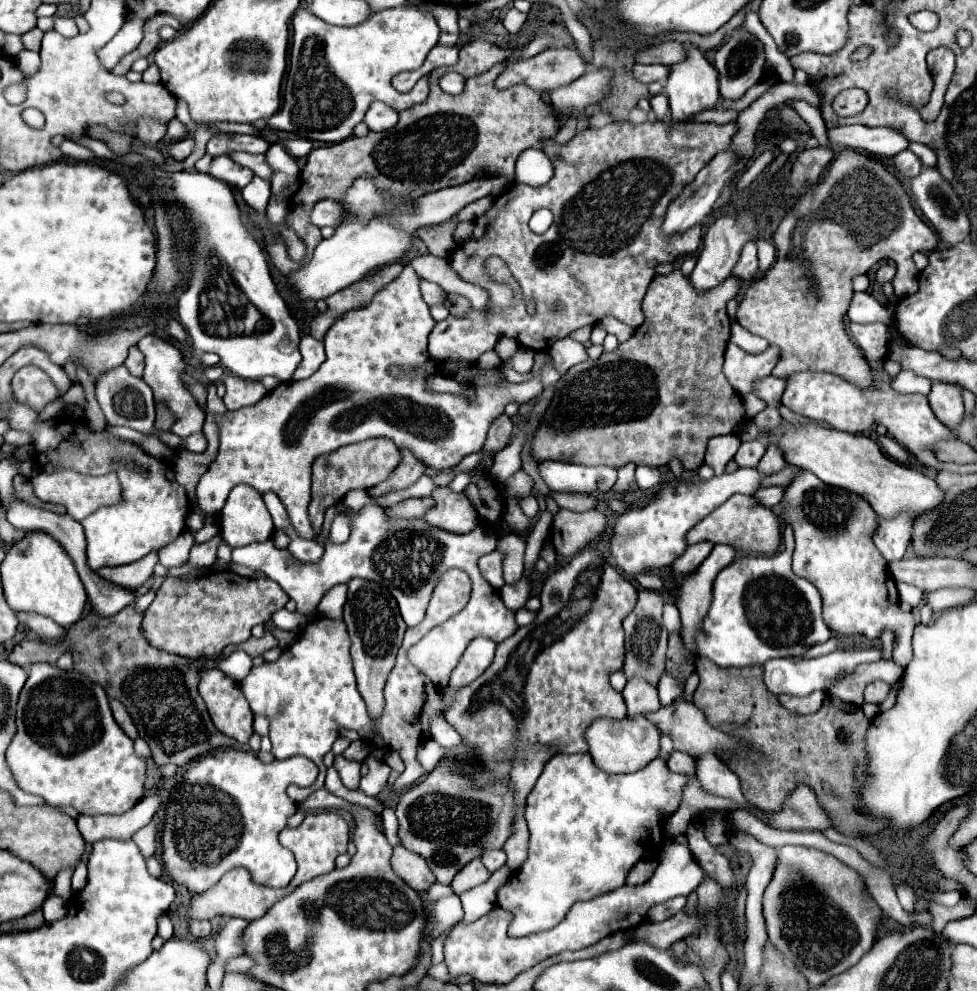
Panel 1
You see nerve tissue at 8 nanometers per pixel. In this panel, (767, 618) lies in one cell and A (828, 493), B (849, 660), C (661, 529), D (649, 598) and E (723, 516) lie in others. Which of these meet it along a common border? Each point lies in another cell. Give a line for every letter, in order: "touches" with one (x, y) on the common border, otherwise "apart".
A: touches (820, 597)
B: touches (778, 657)
C: apart
D: apart
E: touches (762, 554)

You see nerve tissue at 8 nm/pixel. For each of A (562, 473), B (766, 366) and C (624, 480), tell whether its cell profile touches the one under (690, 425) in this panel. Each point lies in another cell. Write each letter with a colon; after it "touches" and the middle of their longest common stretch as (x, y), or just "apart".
A: touches (580, 462)
B: touches (725, 375)
C: touches (627, 463)

